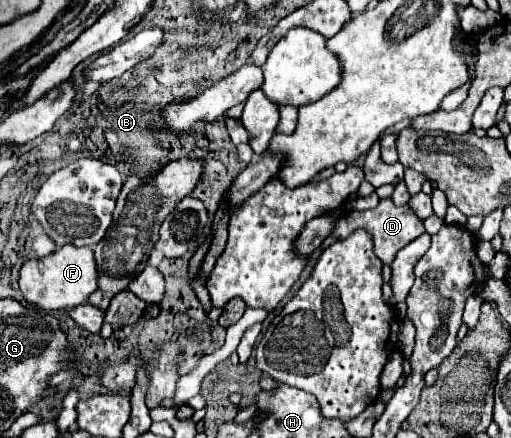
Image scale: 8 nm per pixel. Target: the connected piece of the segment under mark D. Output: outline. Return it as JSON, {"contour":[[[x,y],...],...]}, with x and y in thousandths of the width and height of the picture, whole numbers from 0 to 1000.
{"contour":[[[761,452],[742,457],[738,475],[730,475],[730,479],[710,479],[710,484],[699,484],[699,479],[695,479],[695,484],[683,484],[683,493],[663,498],[663,502],[656,507],[648,534],[659,539],[659,543],[679,543],[679,539],[687,539],[687,530],[695,530],[699,521],[710,521],[710,525],[718,525],[718,530],[726,534],[726,543],[730,543],[730,571],[734,571],[734,580],[746,589],[750,603],[765,603],[769,589],[773,589],[773,580],[777,580],[789,562],[796,562],[796,557],[808,553],[820,534],[832,530],[828,507],[816,498],[816,489],[804,479],[800,466],[773,470]]]}

